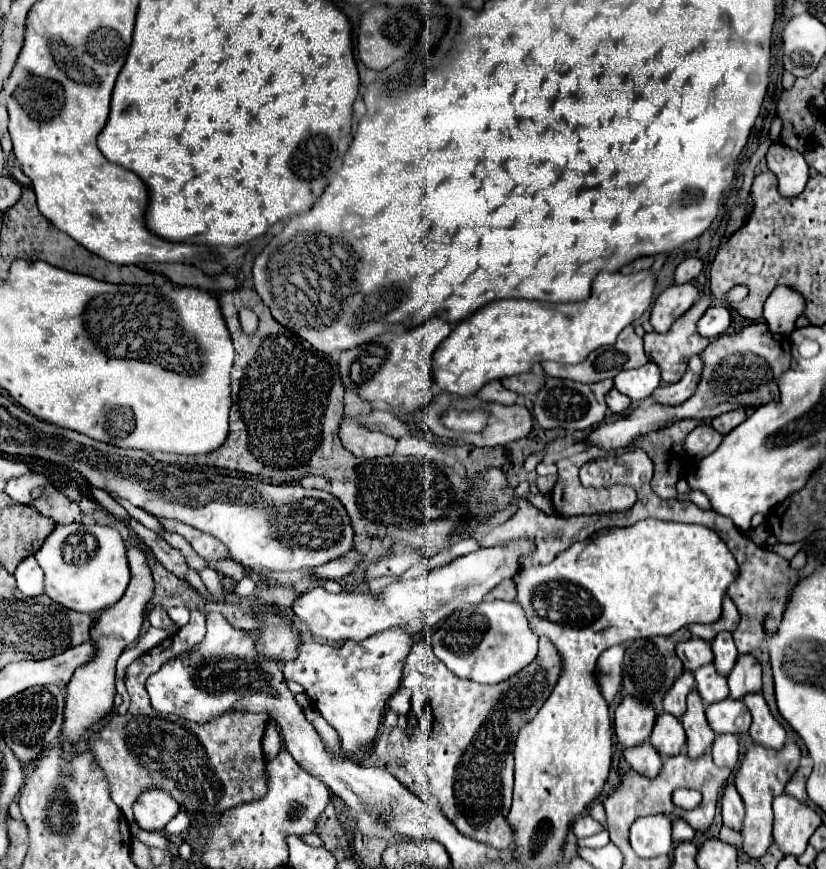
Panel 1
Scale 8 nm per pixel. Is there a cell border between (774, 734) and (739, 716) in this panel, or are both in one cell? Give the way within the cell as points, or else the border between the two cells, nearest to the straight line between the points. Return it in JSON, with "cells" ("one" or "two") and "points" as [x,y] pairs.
{"cells":"two","points":[[743,700],[745,702],[745,705],[748,707],[750,714],[752,715],[751,726],[747,732],[747,735]]}

